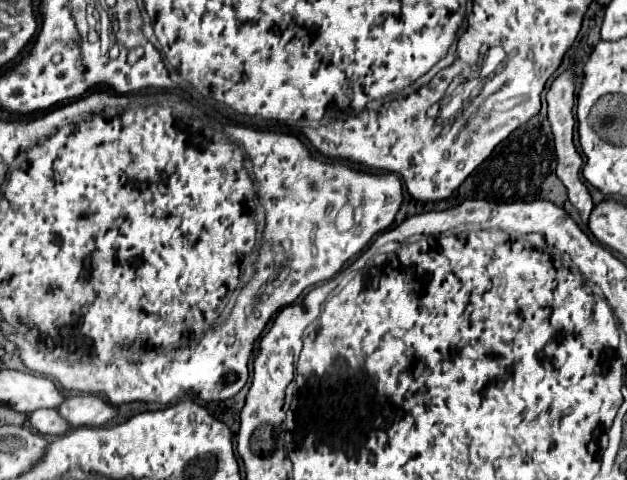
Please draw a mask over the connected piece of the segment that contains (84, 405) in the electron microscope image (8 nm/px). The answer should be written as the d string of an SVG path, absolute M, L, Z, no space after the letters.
M72 396L66 398L56 410L70 424L70 428L102 426L116 416L114 406L98 396Z

